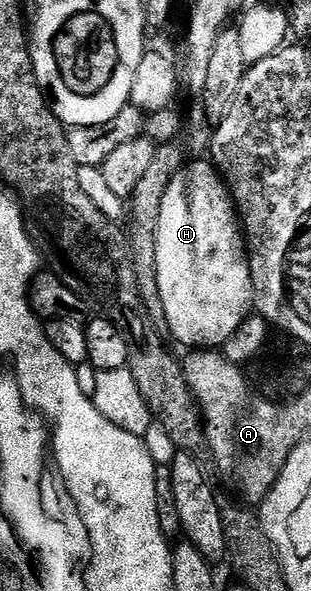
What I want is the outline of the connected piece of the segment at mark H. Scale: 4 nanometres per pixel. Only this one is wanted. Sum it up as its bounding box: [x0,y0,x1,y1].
[151,159,255,351]

